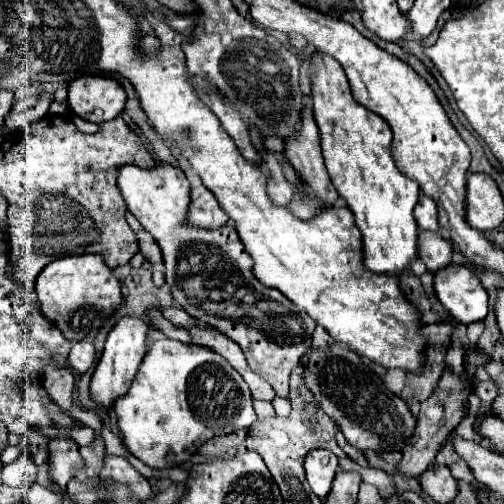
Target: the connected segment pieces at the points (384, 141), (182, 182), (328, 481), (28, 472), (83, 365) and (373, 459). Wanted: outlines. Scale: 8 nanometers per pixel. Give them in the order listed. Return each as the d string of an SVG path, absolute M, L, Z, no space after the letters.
M312 54L306 62L310 64L312 108L314 108L314 118L320 128L320 136L322 136L322 154L324 154L326 170L332 178L334 188L338 190L338 194L346 200L348 208L352 210L356 226L362 234L364 268L374 274L400 276L418 258L418 224L414 220L412 210L418 202L420 186L418 182L410 180L398 170L396 160L392 156L392 130L388 122L380 118L376 112L364 108L362 104L354 100L342 66L334 58L322 56L322 54Z
M126 164L118 174L118 188L126 200L130 212L138 218L138 222L156 238L162 258L166 264L166 284L172 290L172 298L178 306L182 306L192 318L202 320L204 324L220 330L228 338L240 344L248 366L260 374L278 396L288 396L288 376L292 368L300 364L304 350L312 346L312 332L316 322L300 312L294 302L290 302L282 292L264 286L252 272L252 258L244 250L236 230L232 226L222 226L216 230L206 230L198 226L190 226L186 214L190 212L190 182L186 180L182 170L172 166L158 166L154 170L142 170L138 166Z
M312 450L306 454L304 458L306 478L308 478L312 492L318 498L326 498L326 494L330 492L336 468L338 468L338 458L336 454L328 450Z
M22 452L16 458L14 464L4 466L4 470L2 470L2 482L8 484L8 486L12 486L12 488L20 488L28 478L36 478L36 474L38 474L38 468L32 462L30 454Z
M78 340L72 344L70 348L70 354L68 354L68 366L78 372L78 374L84 374L96 360L96 350L90 342L86 340Z
M366 450L364 452L370 466L372 468L378 468L378 470L384 470L386 474L396 474L396 466L400 464L402 460L402 454L400 452L376 452L376 450Z

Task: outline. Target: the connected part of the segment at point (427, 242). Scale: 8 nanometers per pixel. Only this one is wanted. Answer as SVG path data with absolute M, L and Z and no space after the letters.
M420 230L420 260L426 264L428 272L438 272L452 262L452 244L438 232L428 234Z

